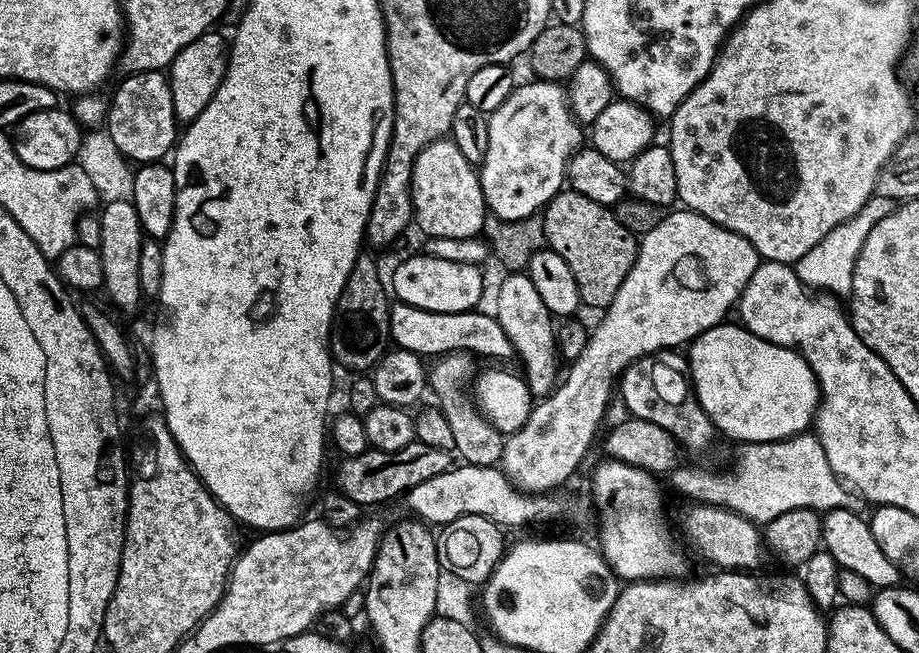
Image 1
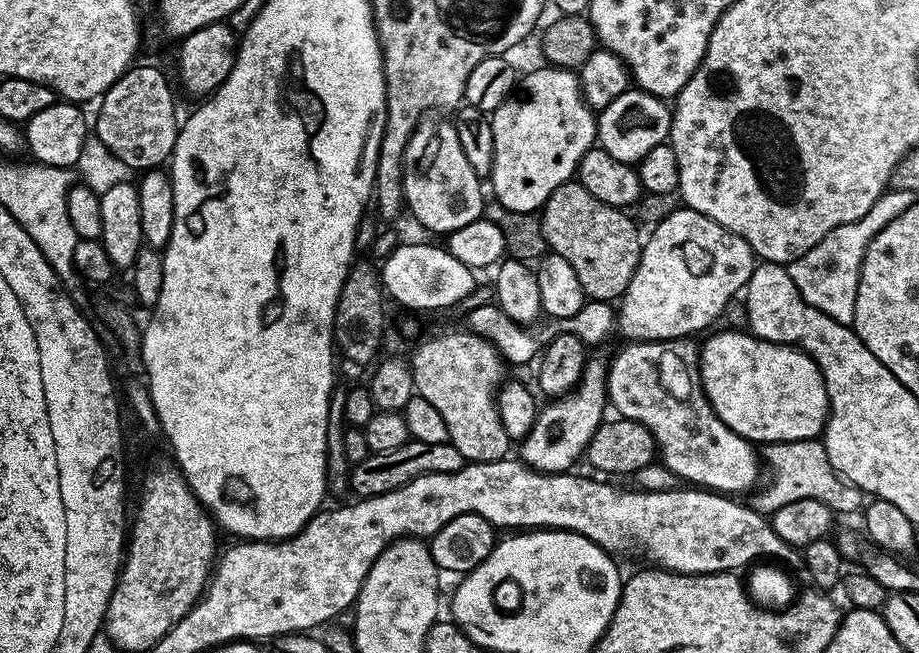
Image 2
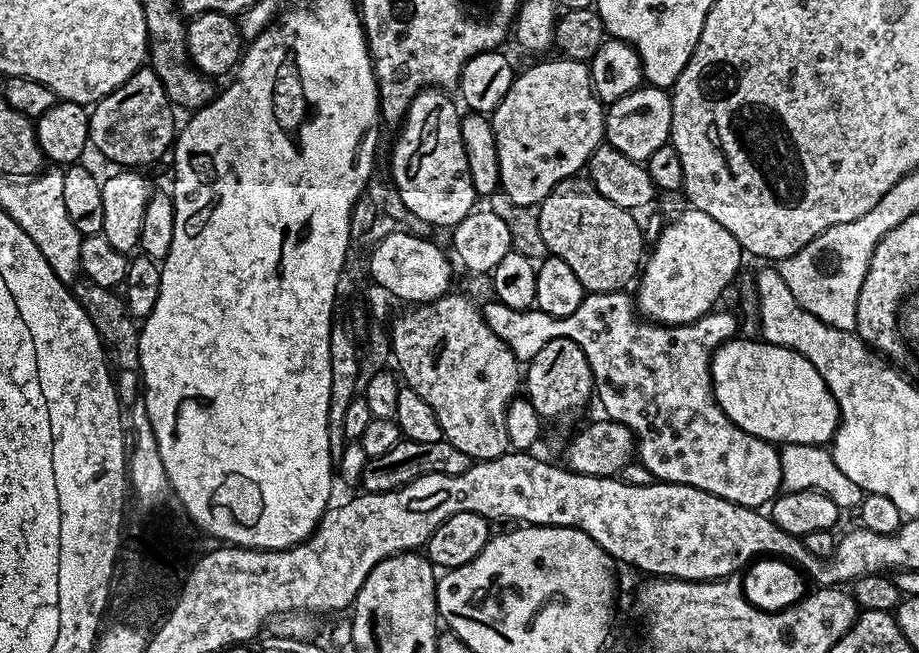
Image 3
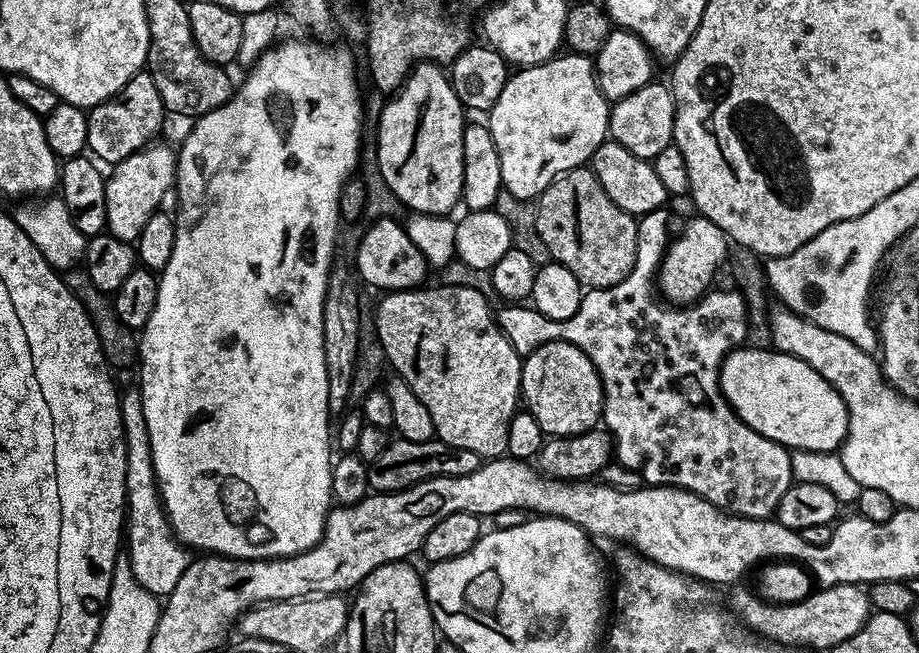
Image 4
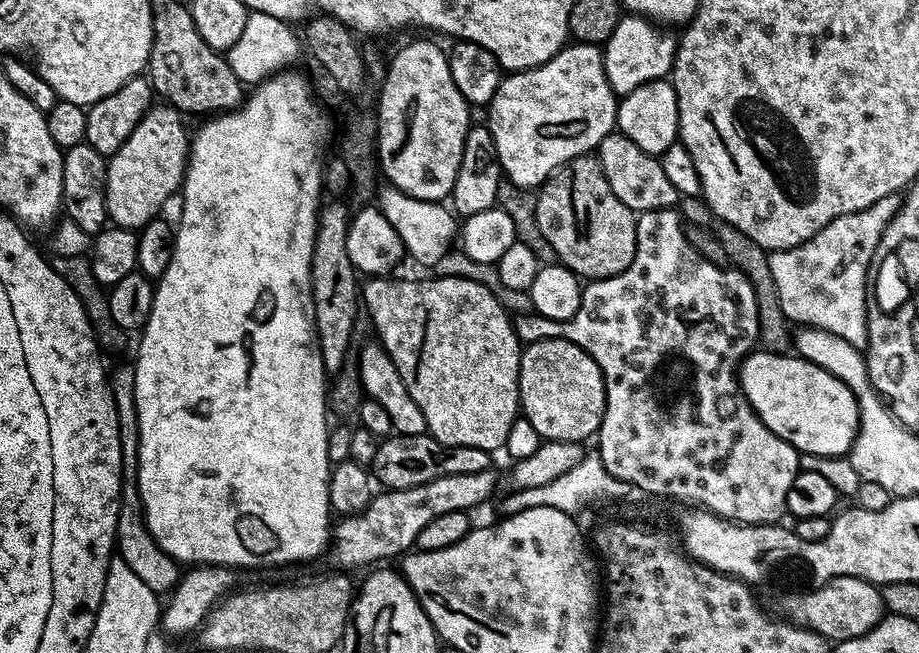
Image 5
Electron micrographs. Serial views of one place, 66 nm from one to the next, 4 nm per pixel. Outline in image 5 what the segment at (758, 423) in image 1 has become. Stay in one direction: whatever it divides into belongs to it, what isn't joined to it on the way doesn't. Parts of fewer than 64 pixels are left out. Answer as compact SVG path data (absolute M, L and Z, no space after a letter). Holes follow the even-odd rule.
M753 350L740 361L738 369L738 388L748 399L748 405L754 409L756 416L778 438L790 442L797 452L805 456L848 456L856 432L860 428L860 411L852 391L834 374L814 366L814 362L802 359L795 354L781 354Z

